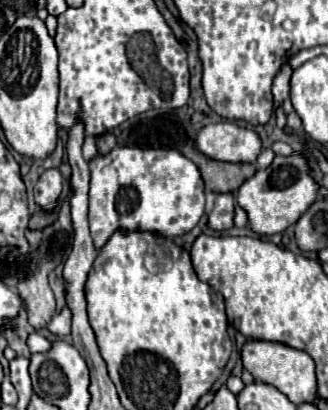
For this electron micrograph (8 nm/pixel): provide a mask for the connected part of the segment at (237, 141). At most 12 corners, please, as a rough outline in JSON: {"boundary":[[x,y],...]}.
{"boundary":[[216,122],[196,148],[222,162],[256,162],[262,142],[250,128]]}

